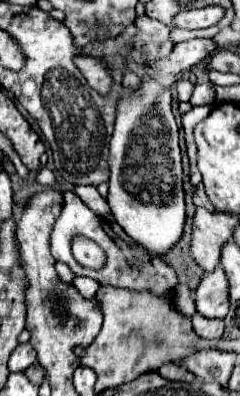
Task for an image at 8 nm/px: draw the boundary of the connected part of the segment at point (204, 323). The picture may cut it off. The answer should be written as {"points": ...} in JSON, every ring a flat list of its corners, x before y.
{"points":[[198,312,192,316,192,324,194,324,194,332,196,332,200,338,208,338,208,336,218,336,218,338,222,338,222,334,224,334,224,322,222,322,222,320,204,318,204,316,200,316]]}

